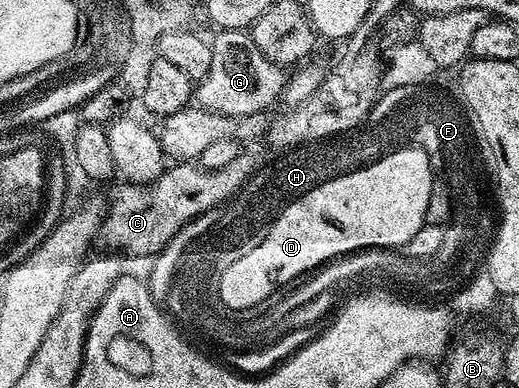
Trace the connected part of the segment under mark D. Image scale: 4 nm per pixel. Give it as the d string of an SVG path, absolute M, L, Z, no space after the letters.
M398 150L396 156L376 160L376 168L368 168L360 176L336 180L336 184L312 192L308 200L300 200L296 208L284 212L284 220L272 228L272 236L226 270L221 277L222 302L244 314L273 299L276 288L287 286L292 272L300 272L332 252L344 252L356 244L405 244L426 223L434 183L432 168L433 161L420 156L419 150Z

